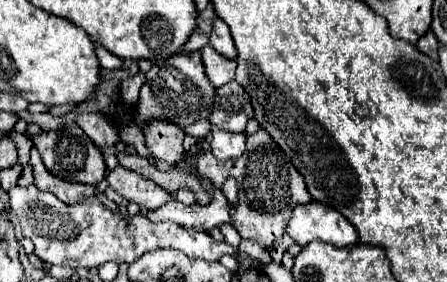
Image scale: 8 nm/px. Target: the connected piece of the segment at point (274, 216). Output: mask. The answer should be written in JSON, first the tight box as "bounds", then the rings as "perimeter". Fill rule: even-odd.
{"bounds":[197,128,311,250],"perimeter":[[[259,128],[255,134],[247,136],[245,140],[245,152],[237,160],[217,160],[211,152],[203,152],[197,158],[197,170],[201,176],[209,178],[211,182],[221,188],[221,184],[233,176],[239,180],[239,204],[231,206],[233,226],[241,234],[241,238],[251,238],[265,250],[271,248],[271,244],[285,234],[287,218],[291,216],[293,206],[307,204],[311,200],[303,176],[297,172],[293,162],[281,152],[281,148],[275,144],[275,140]]]}

